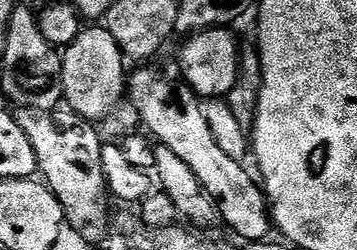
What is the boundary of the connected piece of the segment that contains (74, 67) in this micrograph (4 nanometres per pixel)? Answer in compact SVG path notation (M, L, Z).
M94 24L91 28L83 29L82 34L80 36L76 36L76 40L74 41L71 46L65 47L64 53L62 54L62 93L64 95L64 102L65 105L70 105L72 109L75 110L76 113L79 114L79 119L82 120L94 120L90 118L100 118L104 114L108 113L110 109L113 108L114 105L117 104L118 101L123 101L124 95L127 93L128 90L128 69L126 70L127 63L124 61L124 55L122 49L118 47L116 44L116 40L112 40L112 32L108 32L105 28L105 25L102 24Z

